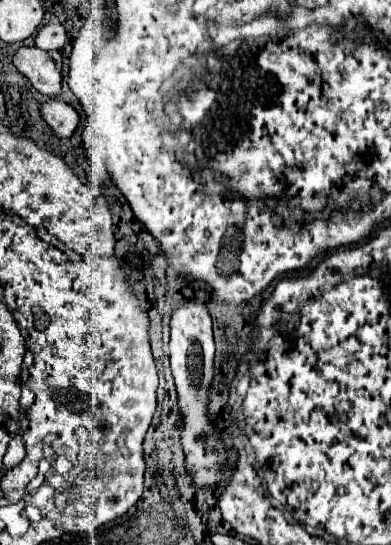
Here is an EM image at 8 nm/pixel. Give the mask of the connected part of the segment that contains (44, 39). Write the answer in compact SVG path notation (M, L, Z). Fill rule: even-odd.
M50 23L42 27L36 35L36 47L44 51L60 51L68 41L66 29L60 23Z

